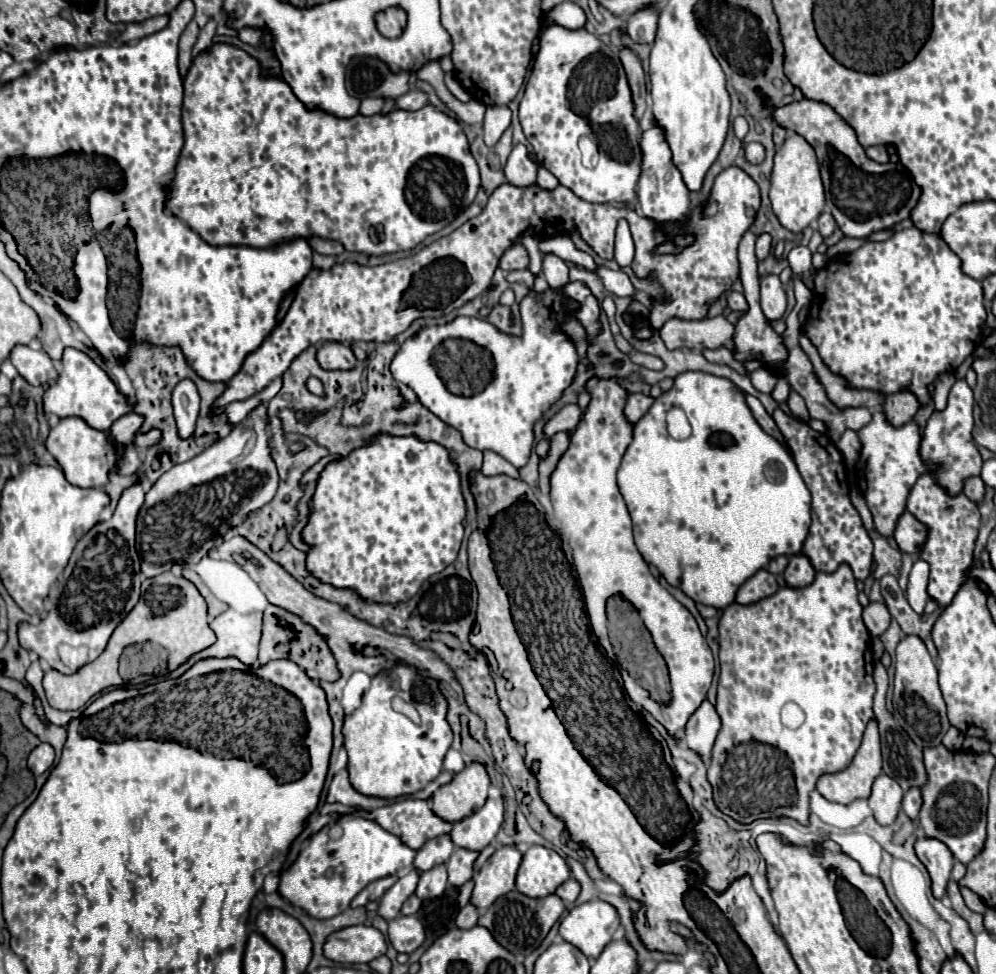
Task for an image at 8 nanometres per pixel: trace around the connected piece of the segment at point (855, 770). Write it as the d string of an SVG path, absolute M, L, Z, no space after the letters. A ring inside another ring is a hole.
M871 721L863 735L863 743L857 749L851 765L845 771L823 775L817 781L817 791L831 803L849 805L855 799L867 799L871 795L873 779L881 773L881 745L877 723Z

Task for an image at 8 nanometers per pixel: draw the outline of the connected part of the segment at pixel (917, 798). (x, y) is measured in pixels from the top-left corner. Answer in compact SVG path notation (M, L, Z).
M913 787L913 789L905 791L903 801L901 801L901 807L903 807L903 811L905 811L911 819L917 819L921 803L923 803L923 801L921 801L921 791L919 791L917 787Z

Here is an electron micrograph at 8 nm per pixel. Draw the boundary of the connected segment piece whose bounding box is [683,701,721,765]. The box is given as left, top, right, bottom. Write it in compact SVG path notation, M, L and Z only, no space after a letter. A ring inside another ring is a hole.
M703 701L703 705L693 713L689 723L685 725L683 741L689 749L693 749L701 757L705 765L711 759L711 749L719 729L721 729L721 719L709 701Z

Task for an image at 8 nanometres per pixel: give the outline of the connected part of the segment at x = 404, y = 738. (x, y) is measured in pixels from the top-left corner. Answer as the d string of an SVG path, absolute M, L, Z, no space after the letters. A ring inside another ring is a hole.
M409 665L383 669L371 679L361 707L345 717L343 737L349 755L349 781L359 793L385 799L411 795L433 781L443 769L443 757L453 741L453 731L447 721L447 699L439 691L437 679L423 677ZM393 697L411 701L423 725L415 725L407 715L397 713L391 707Z

